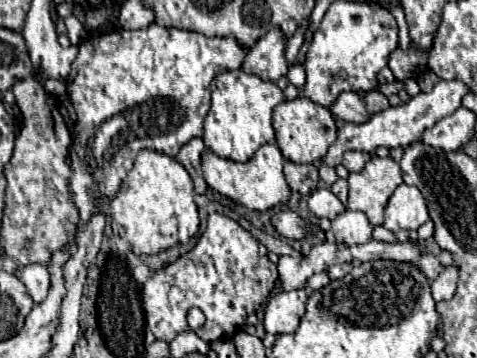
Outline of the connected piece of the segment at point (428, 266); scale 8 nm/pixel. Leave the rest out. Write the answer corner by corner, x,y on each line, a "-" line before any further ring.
424,254
416,264
420,266
420,270
422,270
430,280
438,278
438,274
444,270
444,266
440,264
440,260
438,260
434,254

